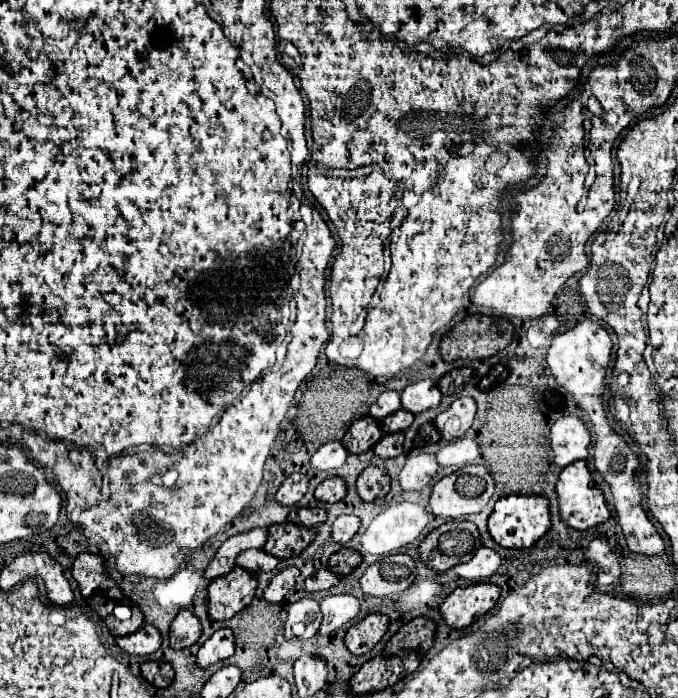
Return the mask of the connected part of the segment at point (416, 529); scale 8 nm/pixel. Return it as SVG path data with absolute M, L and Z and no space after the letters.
M401 502L379 512L361 536L363 550L375 556L389 556L407 546L411 536L419 536L429 522L429 514L409 502Z

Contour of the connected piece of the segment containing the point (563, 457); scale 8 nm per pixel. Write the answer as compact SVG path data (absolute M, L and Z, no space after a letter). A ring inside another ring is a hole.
M563 416L551 426L551 450L553 462L561 468L587 458L589 430L583 420L575 416Z

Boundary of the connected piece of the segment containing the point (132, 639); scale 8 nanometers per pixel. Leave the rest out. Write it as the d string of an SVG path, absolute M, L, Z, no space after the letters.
M143 624L135 634L117 638L117 644L129 654L153 654L161 646L161 636L151 624Z

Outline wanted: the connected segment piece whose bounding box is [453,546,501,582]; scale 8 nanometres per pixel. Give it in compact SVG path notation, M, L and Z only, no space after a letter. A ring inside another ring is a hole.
M481 546L473 558L465 564L459 564L455 566L453 570L457 570L457 574L469 582L483 582L487 580L491 574L495 574L495 570L499 568L501 564L501 558L495 550L489 550L485 546Z

